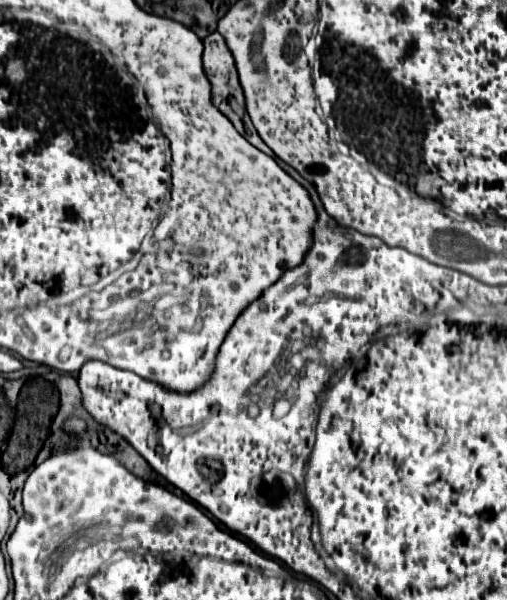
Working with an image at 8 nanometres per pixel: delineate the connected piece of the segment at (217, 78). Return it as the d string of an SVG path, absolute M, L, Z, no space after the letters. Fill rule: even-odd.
M215 31L211 33L209 37L203 39L203 45L205 45L205 51L203 51L203 69L205 69L205 75L211 83L211 101L213 105L235 125L235 129L255 147L259 147L263 153L271 155L271 149L265 145L265 141L259 137L257 129L253 127L251 119L249 119L249 113L247 113L247 107L245 107L245 95L243 95L243 89L241 89L241 83L239 83L239 75L237 75L237 69L235 69L235 61L233 61L233 55L231 51L227 49L225 45L225 39Z

